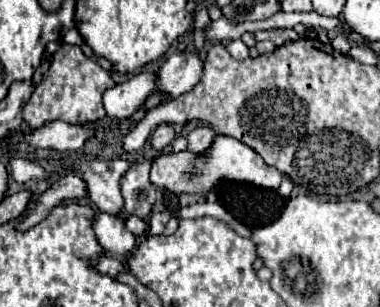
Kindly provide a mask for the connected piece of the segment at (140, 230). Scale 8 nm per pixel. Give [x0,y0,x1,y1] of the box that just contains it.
[122,213,148,237]

